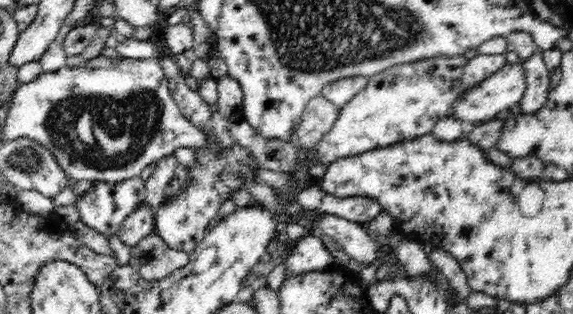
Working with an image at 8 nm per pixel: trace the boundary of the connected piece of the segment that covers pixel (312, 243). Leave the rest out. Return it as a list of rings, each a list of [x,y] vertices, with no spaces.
[[[314,235],[298,239],[298,243],[291,248],[289,256],[282,264],[285,266],[286,278],[295,274],[335,268],[333,256],[323,247],[321,237]]]

